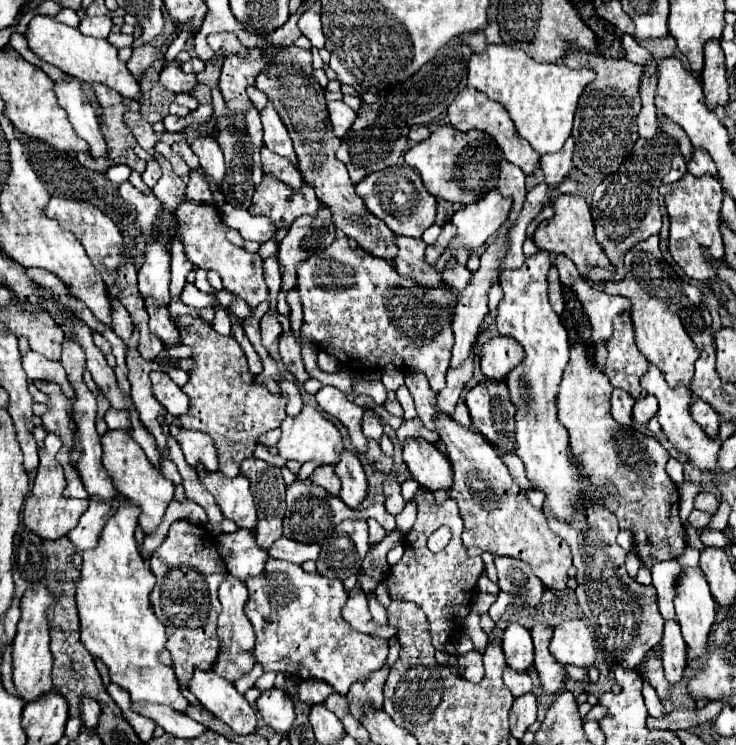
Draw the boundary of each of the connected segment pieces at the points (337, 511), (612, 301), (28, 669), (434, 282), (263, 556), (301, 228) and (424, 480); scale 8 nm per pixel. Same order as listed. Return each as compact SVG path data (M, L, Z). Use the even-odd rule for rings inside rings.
M294 480L286 488L286 504L288 504L288 508L286 508L286 516L284 516L284 536L298 540L298 542L320 542L320 538L324 538L334 526L338 526L346 518L354 518L354 520L374 518L386 532L396 530L394 516L386 512L382 502L376 502L362 510L350 510L338 496L326 494L326 490L322 490L322 486L310 482L310 480Z
M556 256L560 280L564 286L568 286L584 306L586 316L592 324L592 342L608 340L612 336L612 318L620 312L630 310L630 300L624 296L610 296L604 290L600 290L596 284L590 284L584 280L574 262L570 262L566 256Z
M38 582L38 586L32 586L22 596L22 618L18 622L18 632L14 638L14 686L18 696L24 702L38 700L42 694L48 694L52 690L50 670L52 670L52 654L50 654L50 630L48 630L48 606L52 604L52 596L44 582Z
M396 236L396 244L400 248L394 262L398 274L402 274L404 278L410 278L412 282L418 282L418 286L426 286L426 288L446 286L436 266L428 264L424 258L424 250L426 250L424 240Z
M242 528L234 534L222 534L218 538L218 552L228 572L242 582L250 576L260 576L268 560L268 554L254 542L254 532Z
M322 204L316 216L302 216L294 220L288 236L282 240L278 250L278 258L284 264L284 276L282 276L284 294L288 294L288 290L296 282L298 264L310 258L312 254L322 252L334 238L336 238L336 226L332 224L330 210L326 210L326 206Z
M408 440L402 450L412 478L430 492L448 492L454 482L450 460L426 440Z

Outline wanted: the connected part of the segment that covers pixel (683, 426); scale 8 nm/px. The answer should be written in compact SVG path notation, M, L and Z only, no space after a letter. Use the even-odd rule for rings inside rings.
M648 364L648 372L642 376L640 380L642 388L648 392L648 394L654 394L658 398L658 422L662 424L662 430L666 434L666 438L678 448L678 452L682 452L684 456L688 456L700 470L706 470L706 472L720 472L718 470L718 450L720 450L720 440L712 440L708 438L702 428L692 420L690 416L690 390L686 388L678 388L678 390L670 390L670 386L666 384L666 380L662 378L662 372L654 366L654 364Z

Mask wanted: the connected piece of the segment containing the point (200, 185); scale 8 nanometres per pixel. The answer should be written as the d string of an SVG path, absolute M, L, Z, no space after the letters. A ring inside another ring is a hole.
M200 168L190 170L190 182L186 188L186 198L190 198L192 202L206 202L212 204L212 192L208 190L208 184L204 180L204 176L198 174Z

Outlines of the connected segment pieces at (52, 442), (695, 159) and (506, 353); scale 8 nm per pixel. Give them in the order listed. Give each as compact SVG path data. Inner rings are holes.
M46 434L44 448L38 450L38 454L40 454L38 474L34 478L32 492L28 494L26 504L24 504L24 512L22 512L24 526L30 532L38 534L42 540L54 540L54 538L68 536L68 532L78 524L80 516L88 508L88 500L74 500L74 498L64 498L62 496L62 492L66 488L66 478L64 478L64 470L56 468L56 452L60 450L60 446L62 446L62 442L60 442L58 436Z
M694 148L694 156L692 156L692 160L688 160L688 172L694 176L710 174L710 176L718 178L718 170L716 170L712 158L706 154L706 150L700 150L700 148Z
M496 336L482 346L482 354L480 354L482 374L490 380L506 380L510 370L518 366L522 358L524 358L524 350L522 346L518 346L518 342L506 336Z

